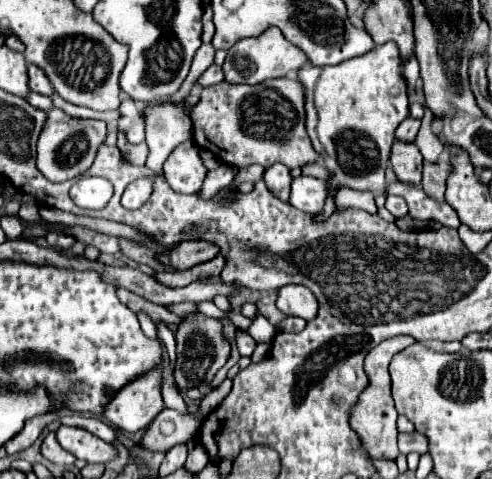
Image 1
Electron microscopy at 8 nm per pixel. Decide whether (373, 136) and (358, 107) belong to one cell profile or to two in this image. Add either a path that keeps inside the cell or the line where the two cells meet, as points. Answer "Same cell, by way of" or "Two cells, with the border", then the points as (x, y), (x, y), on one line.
Same cell, by way of (372, 121)

